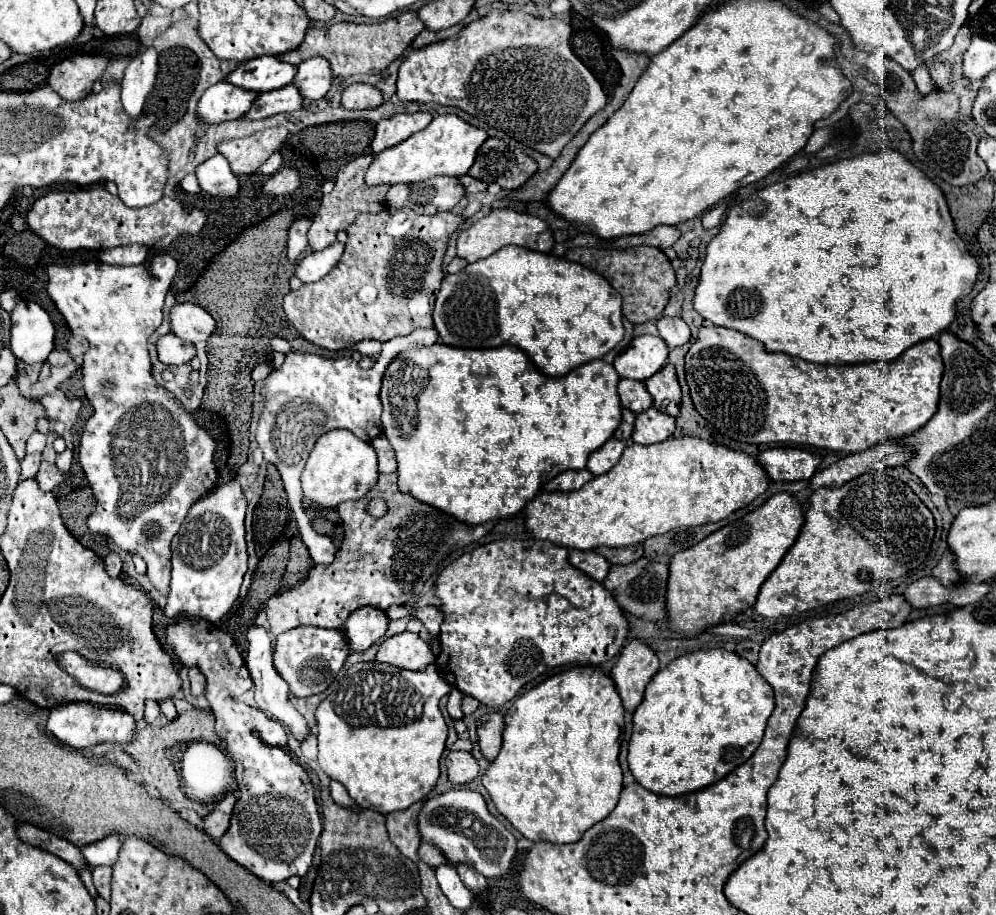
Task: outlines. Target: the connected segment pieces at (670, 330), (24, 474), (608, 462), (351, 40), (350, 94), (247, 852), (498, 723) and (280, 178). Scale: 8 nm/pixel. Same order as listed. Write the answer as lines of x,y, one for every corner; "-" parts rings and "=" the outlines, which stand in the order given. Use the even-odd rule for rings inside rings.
659,317
657,331
669,349
681,347
689,341
689,327
681,317
=
35,453
35,455
27,455
23,461
21,461
21,479
31,479
37,475
37,469
39,469
39,463
41,463
41,453
=
611,437
601,449
597,449
597,451
589,457
587,469
589,469
593,475
603,475
603,473
607,473
609,469
613,469
613,467
619,463
621,453
623,453
625,447
627,447
627,441
621,441
621,439
=
405,11
397,13
395,17
389,17
379,23
371,25
355,25
355,23
335,23
329,29
319,29
319,27
309,27
305,33
305,41
289,51
279,55
279,59
299,65
301,61
307,61
311,57
325,57
331,63
333,75
341,77
351,77
359,73
381,73
383,69
389,67
391,61
395,61
399,55
403,55
413,39
423,31
423,21
417,17
415,11
=
353,83
343,91
343,107
345,109
375,109
383,103
383,95
379,89
363,83
=
185,613
177,615
177,623
171,625
167,629
167,643
173,647
177,659
187,665
187,667
199,667
201,673
207,679
207,687
205,687
205,695
207,701
211,703
211,711
217,717
217,725
215,731
221,739
221,747
227,755
231,755
231,759
235,761
235,775
237,775
237,803
233,807
231,813
231,825
227,829
227,833
219,839
219,847
239,865
243,865
245,869
249,869
253,875
257,875
259,879
263,879
265,883
279,883
279,881
287,881
293,875
303,877
307,873
307,869
311,867
311,859
313,859
313,851
317,847
317,839
323,831
321,827
321,817
317,811
317,801
315,801
315,789
313,783
307,775
307,771
291,759
291,755
287,753
287,731
285,727
275,721
269,719
263,711
243,705
243,703
235,703
235,697
241,695
241,691
251,689
251,677
249,671
233,643
233,639
227,633
221,633
217,629
213,629
207,621
197,617
189,617
=
487,713
479,719
477,737
481,753
487,761
493,761
501,749
501,735
503,735
503,715
501,713
=
279,169
269,181
265,183
263,191
269,195
285,195
299,187
299,173
295,169

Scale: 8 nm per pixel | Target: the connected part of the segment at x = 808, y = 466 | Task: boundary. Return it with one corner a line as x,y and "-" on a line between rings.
799,447
767,449
759,455
759,463
773,481
811,479
821,465
821,455

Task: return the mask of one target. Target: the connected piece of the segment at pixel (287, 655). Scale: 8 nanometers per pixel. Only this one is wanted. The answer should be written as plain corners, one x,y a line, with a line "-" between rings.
301,626
285,631
277,637
275,667
277,667
277,673
289,683
291,695
309,697
309,695
325,691
331,685
331,681
343,667
347,655
349,655
349,647
347,647
342,631
316,626

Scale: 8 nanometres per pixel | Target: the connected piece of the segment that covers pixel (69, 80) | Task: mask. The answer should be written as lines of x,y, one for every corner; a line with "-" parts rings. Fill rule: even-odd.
75,55
57,63
47,83
59,93
65,101
77,101
91,93
93,81
101,77
107,67
107,57
103,55

